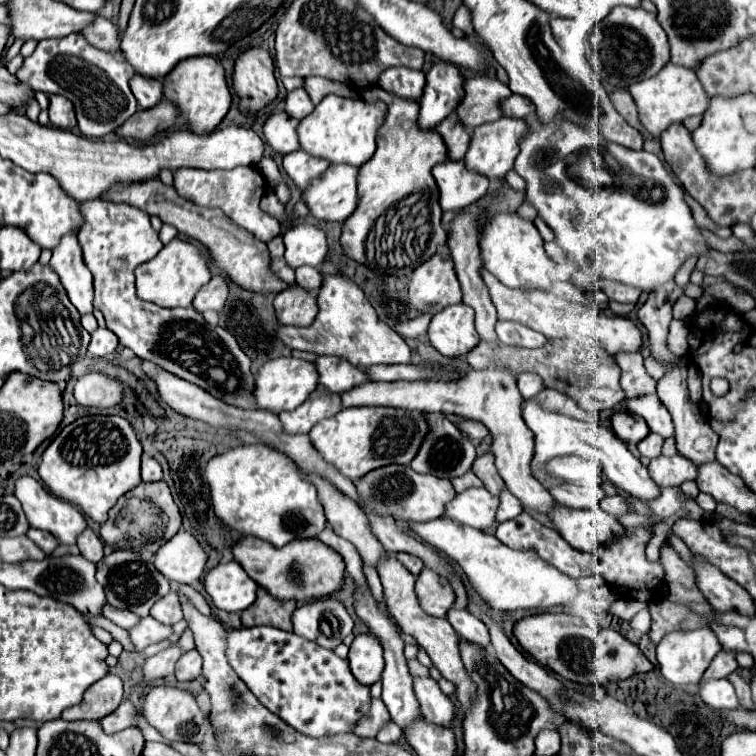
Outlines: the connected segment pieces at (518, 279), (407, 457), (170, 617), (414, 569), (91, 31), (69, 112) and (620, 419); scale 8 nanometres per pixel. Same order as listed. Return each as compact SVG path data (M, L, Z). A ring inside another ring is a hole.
M499 213L483 229L481 237L481 257L487 271L491 271L499 281L511 289L541 289L553 291L551 271L555 263L543 249L543 239L531 221L521 219L517 213Z
M347 407L337 415L319 421L311 429L311 441L315 449L325 457L325 461L333 463L343 475L353 481L359 475L367 475L367 471L385 467L385 465L409 465L419 451L419 443L423 443L423 435L427 433L427 419L423 411L403 411L395 407Z
M169 591L165 597L161 597L151 607L151 617L155 617L159 623L165 623L165 625L173 625L183 619L181 603L179 603L179 597L175 595L175 591Z
M397 553L397 559L413 573L413 575L419 575L421 569L423 569L423 561L417 557L417 555L409 555L409 553Z
M97 17L95 23L89 25L87 29L83 29L81 33L85 35L85 39L87 39L93 47L103 49L103 51L107 51L107 53L119 53L119 55L121 55L121 51L119 51L119 41L121 41L121 35L123 35L123 33L119 31L119 27L117 27L115 23L107 21L105 17Z
M49 95L49 121L53 127L57 129L75 129L77 127L77 119L75 119L75 111L73 111L73 103L65 97L59 95Z
M623 409L613 413L611 425L613 425L615 435L621 441L631 443L631 445L637 445L639 441L643 441L649 435L649 427L647 427L645 419L639 415L631 415L629 411L623 411Z

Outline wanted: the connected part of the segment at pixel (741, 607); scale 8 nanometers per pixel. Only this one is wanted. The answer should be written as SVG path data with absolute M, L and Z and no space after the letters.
M695 555L693 569L699 589L717 611L739 611L739 615L755 617L755 603L741 585L727 579L727 575L723 575L699 555Z

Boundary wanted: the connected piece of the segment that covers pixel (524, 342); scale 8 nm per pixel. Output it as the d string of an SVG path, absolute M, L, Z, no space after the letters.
M499 321L497 323L497 335L499 341L505 345L513 347L527 347L527 349L537 349L547 343L547 337L513 321Z

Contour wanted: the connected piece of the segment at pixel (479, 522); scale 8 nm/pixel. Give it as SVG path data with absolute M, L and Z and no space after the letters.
M483 487L481 489L467 489L467 491L459 493L445 507L445 517L485 531L495 523L497 507L499 507L497 495L491 495Z

